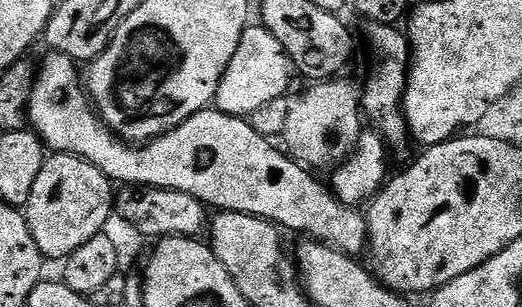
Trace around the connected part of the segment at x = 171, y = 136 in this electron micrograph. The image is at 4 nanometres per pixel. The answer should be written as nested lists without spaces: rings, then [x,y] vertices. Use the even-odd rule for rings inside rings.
[[[50,51],[47,54],[42,66],[37,66],[28,102],[29,128],[37,133],[47,150],[84,158],[88,163],[92,163],[92,167],[100,170],[111,183],[123,181],[124,184],[130,185],[126,187],[175,189],[192,195],[211,210],[259,217],[271,221],[283,230],[306,233],[302,235],[321,241],[323,245],[330,245],[333,249],[347,253],[349,257],[358,259],[361,258],[361,253],[363,256],[368,245],[366,217],[358,214],[357,208],[338,200],[327,186],[325,189],[307,166],[295,161],[281,148],[278,150],[264,134],[257,133],[249,125],[249,120],[222,113],[216,107],[207,107],[152,141],[127,143],[112,132],[98,116],[84,88],[83,78],[78,78],[79,66],[75,61],[63,53]]]

